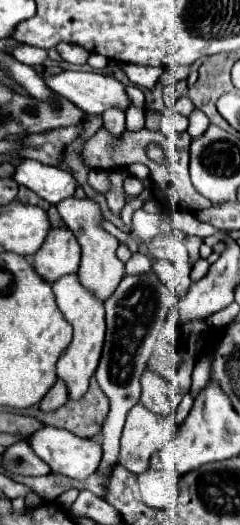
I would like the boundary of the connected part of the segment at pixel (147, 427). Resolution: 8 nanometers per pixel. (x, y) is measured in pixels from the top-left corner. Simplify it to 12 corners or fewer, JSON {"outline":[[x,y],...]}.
{"outline":[[142,402],[128,412],[120,460],[134,474],[174,434],[168,416]]}

